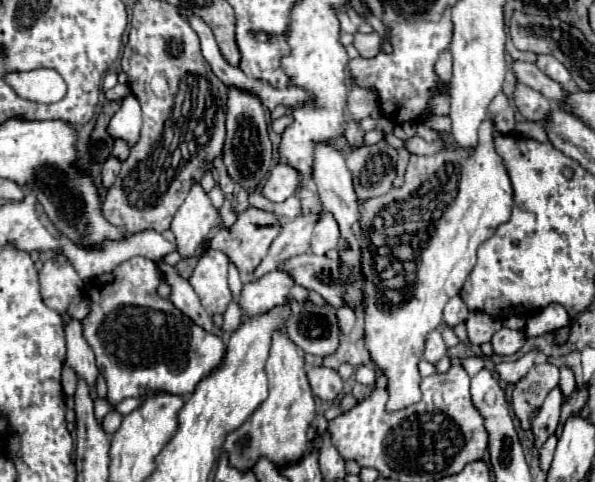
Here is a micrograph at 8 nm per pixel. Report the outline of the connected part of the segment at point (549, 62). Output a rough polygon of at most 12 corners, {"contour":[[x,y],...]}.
{"contour":[[539,56],[537,66],[555,82],[569,84],[569,70],[555,56]]}

